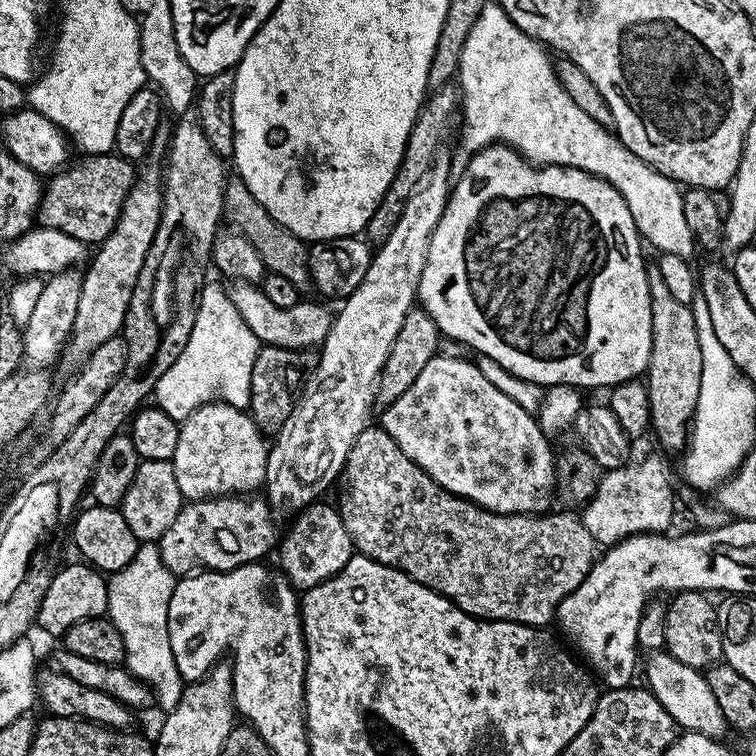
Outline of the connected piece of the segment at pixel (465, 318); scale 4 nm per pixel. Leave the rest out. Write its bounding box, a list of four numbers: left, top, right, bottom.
[418,143,652,390]

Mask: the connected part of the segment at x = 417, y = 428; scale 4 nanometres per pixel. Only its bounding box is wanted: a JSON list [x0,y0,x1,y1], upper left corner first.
[378,355,556,516]

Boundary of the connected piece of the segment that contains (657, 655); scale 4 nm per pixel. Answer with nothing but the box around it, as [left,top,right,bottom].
[646,650,730,738]

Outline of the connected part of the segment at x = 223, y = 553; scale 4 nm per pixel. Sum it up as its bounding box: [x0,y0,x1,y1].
[158,494,278,578]

